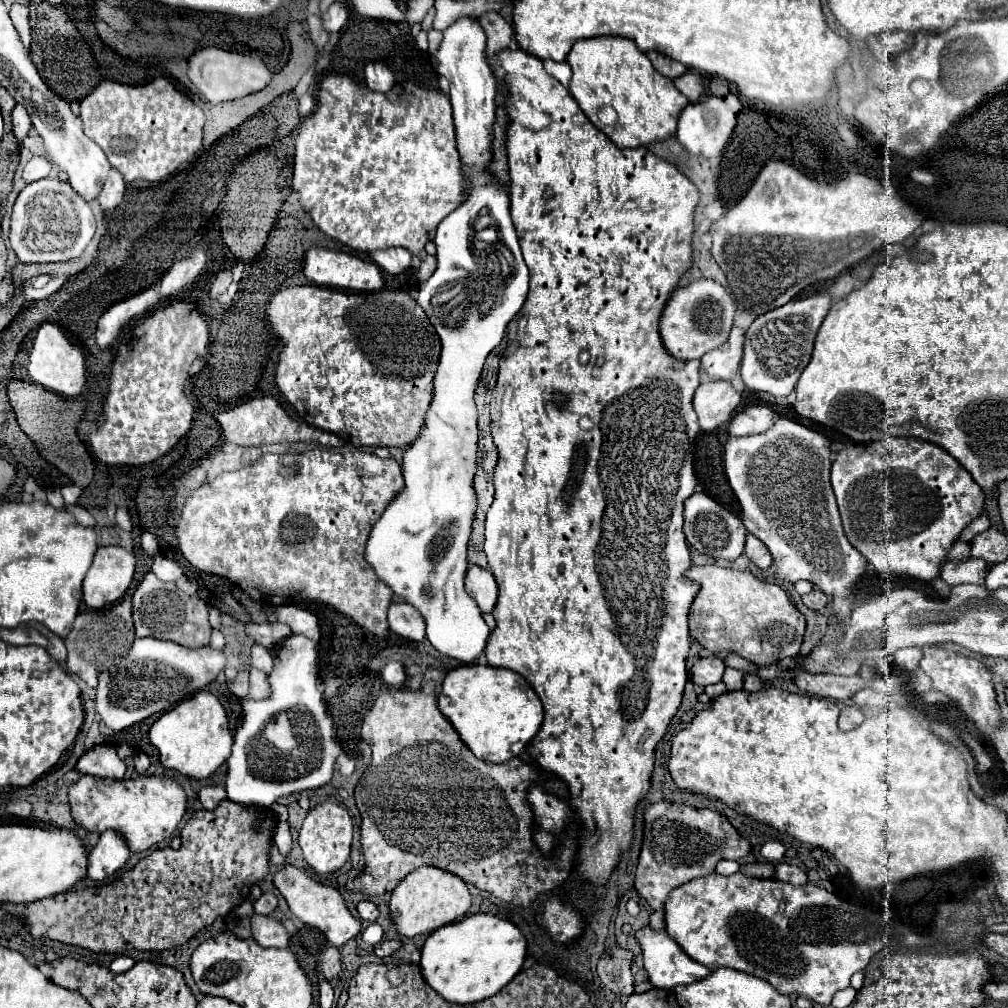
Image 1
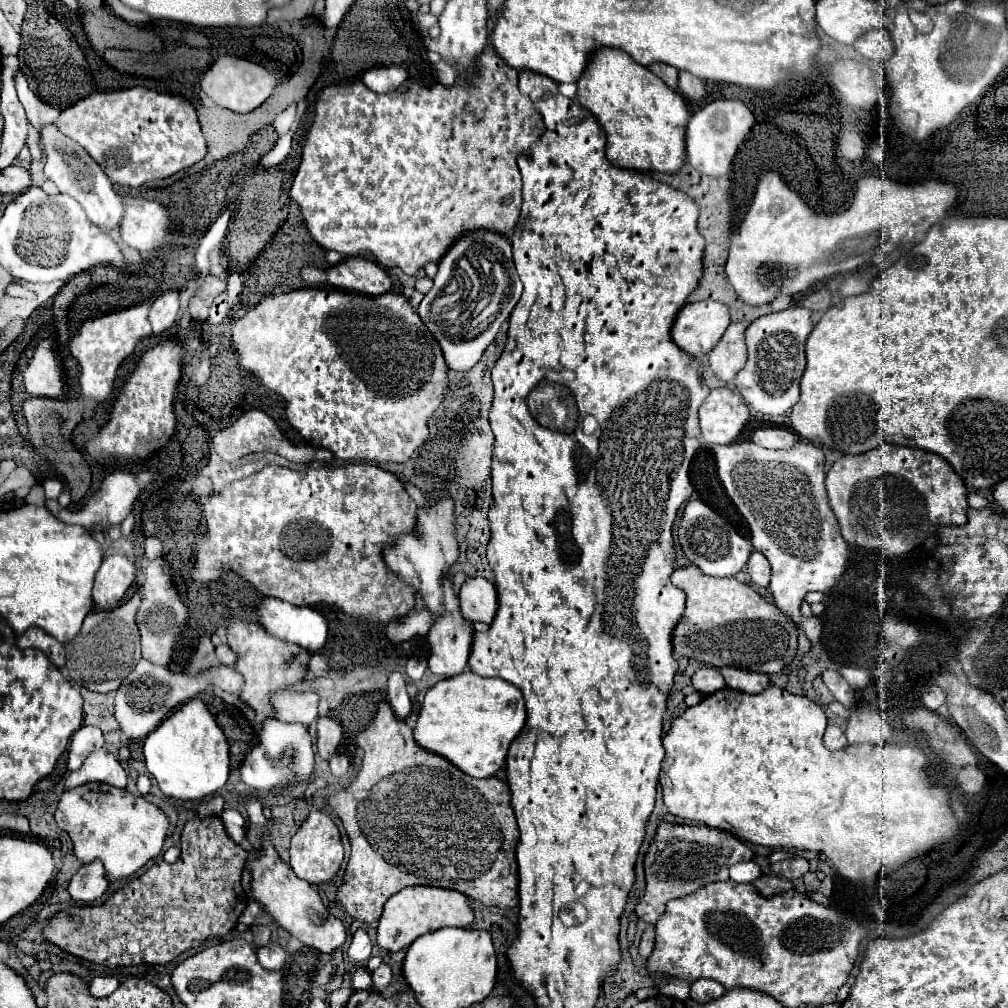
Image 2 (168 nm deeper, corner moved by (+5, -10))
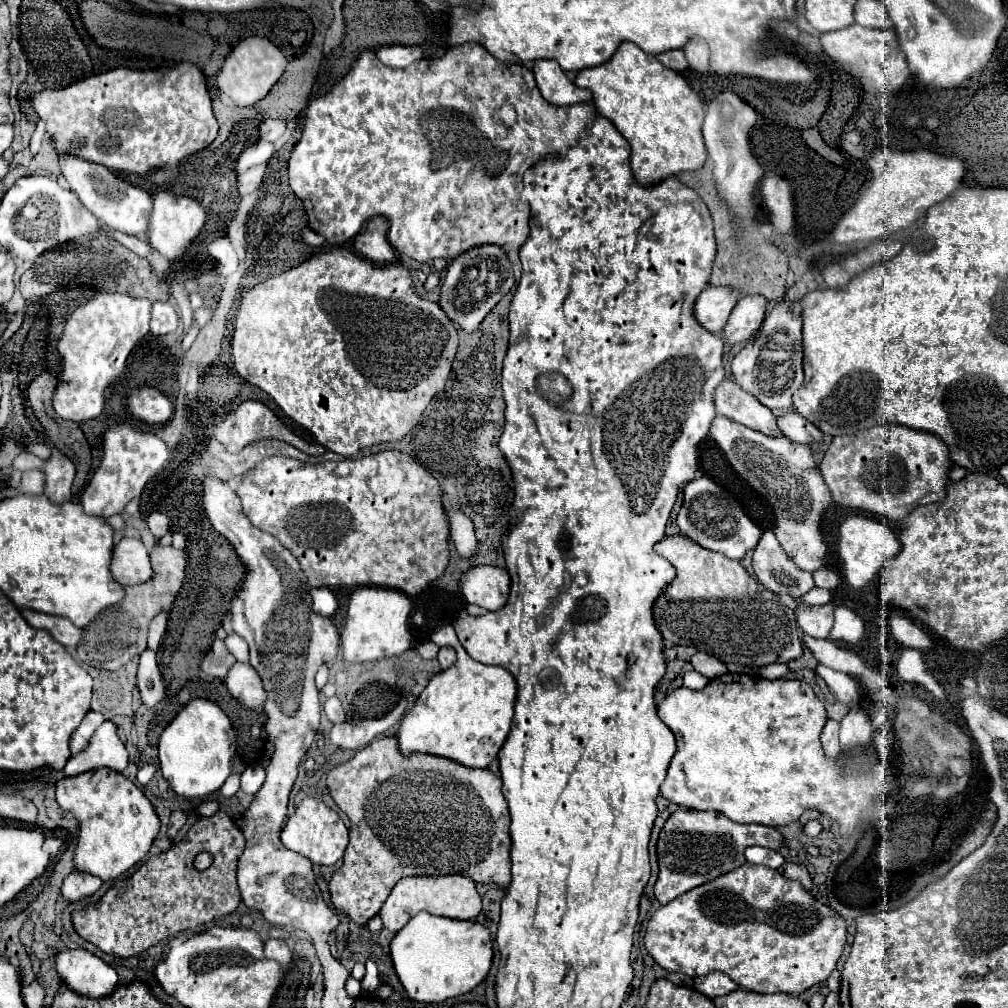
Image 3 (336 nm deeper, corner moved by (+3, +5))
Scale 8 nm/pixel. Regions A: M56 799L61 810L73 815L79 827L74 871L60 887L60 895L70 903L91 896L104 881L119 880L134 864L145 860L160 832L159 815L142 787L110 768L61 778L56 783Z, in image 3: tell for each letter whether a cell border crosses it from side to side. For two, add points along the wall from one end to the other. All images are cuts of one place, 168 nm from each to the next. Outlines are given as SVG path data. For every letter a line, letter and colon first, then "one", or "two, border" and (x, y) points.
A: two, border (74, 869), (76, 868), (95, 875), (103, 881)

